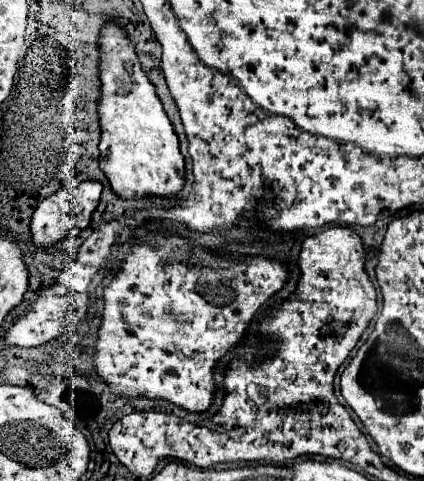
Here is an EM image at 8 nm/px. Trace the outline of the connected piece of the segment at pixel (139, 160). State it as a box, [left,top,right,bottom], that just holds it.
[99,19,185,199]

